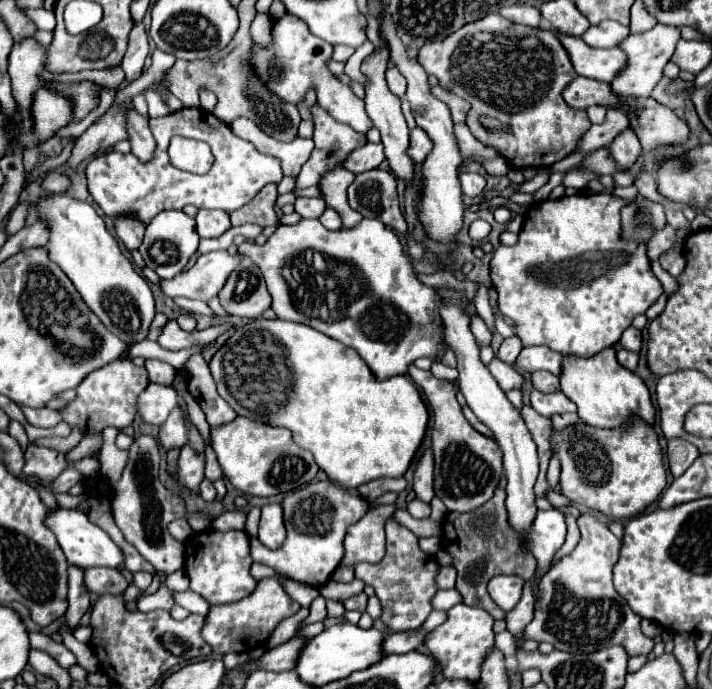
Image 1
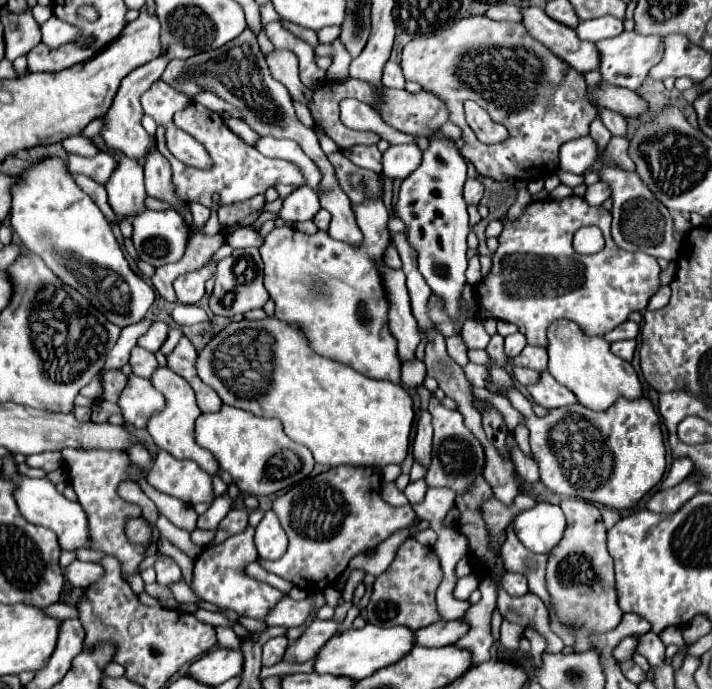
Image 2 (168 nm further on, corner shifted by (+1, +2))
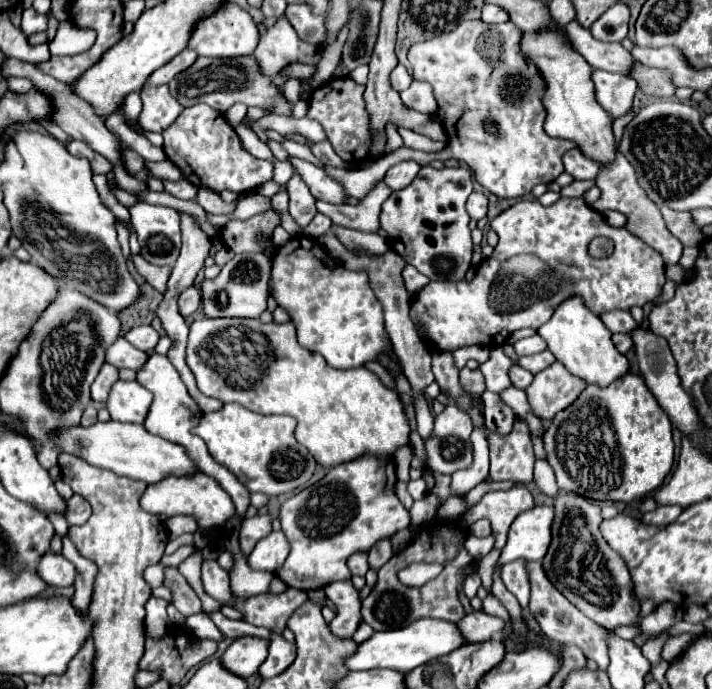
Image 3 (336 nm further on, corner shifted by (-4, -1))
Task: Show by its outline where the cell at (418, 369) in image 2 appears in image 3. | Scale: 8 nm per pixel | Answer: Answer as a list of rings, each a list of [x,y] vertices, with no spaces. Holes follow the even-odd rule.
[[[328,232],[326,236],[318,238],[318,244],[322,244],[340,264],[344,264],[346,268],[350,270],[366,270],[368,276],[370,276],[370,286],[372,290],[376,292],[378,300],[382,302],[382,308],[384,308],[384,320],[386,320],[386,332],[392,340],[392,348],[394,348],[394,354],[398,356],[400,360],[400,366],[402,366],[402,372],[404,376],[408,378],[410,386],[412,386],[412,398],[414,398],[414,410],[416,410],[416,422],[418,422],[418,434],[422,436],[422,440],[430,438],[430,432],[434,428],[434,414],[430,412],[430,406],[424,398],[424,388],[430,386],[434,382],[434,374],[430,370],[430,348],[424,344],[424,340],[418,336],[416,332],[416,326],[414,322],[410,320],[410,296],[404,288],[404,280],[402,280],[402,268],[404,268],[404,260],[396,254],[396,252],[386,252],[378,258],[358,258],[354,256],[352,252],[348,252],[344,248],[344,244],[332,234]]]

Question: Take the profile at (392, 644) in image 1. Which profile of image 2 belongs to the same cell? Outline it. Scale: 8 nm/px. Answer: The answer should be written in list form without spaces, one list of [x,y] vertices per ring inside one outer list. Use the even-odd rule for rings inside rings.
[[[455,619],[455,621],[433,623],[429,627],[419,629],[415,635],[417,635],[417,643],[423,647],[445,647],[445,645],[453,645],[467,631],[469,625],[463,619]]]

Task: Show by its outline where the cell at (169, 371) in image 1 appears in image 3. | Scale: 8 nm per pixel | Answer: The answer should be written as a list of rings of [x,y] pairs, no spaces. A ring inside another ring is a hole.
[[[120,336],[108,350],[106,350],[106,362],[116,366],[116,368],[132,368],[138,370],[142,368],[142,364],[146,364],[148,354],[130,346],[130,342],[126,342],[124,336]]]

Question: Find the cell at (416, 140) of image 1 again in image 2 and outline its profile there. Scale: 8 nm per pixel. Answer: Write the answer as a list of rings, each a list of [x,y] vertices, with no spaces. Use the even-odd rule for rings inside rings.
[[[391,145],[383,153],[383,175],[389,179],[407,179],[421,163],[417,145]]]

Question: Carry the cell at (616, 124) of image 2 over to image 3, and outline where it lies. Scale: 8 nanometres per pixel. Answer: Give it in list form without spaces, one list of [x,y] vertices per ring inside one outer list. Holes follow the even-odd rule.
[[[594,70],[592,82],[596,88],[598,104],[610,114],[612,120],[624,116],[632,108],[632,98],[638,90],[632,78],[626,78],[622,74],[610,74],[604,70]]]

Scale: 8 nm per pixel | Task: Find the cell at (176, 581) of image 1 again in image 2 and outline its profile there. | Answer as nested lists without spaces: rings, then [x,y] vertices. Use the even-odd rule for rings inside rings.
[[[185,581],[177,583],[177,587],[171,587],[171,591],[173,591],[173,595],[175,595],[175,599],[177,599],[179,603],[199,603],[199,601],[201,601],[201,599],[191,591],[191,587],[189,587]]]

